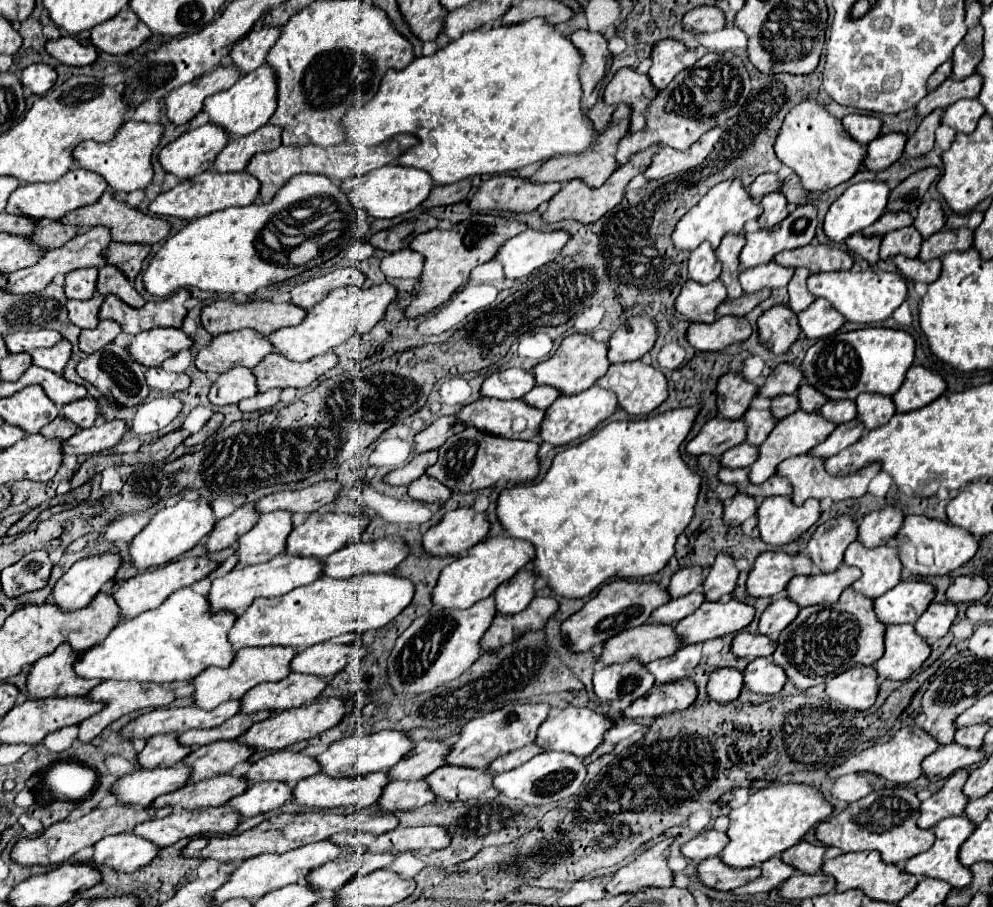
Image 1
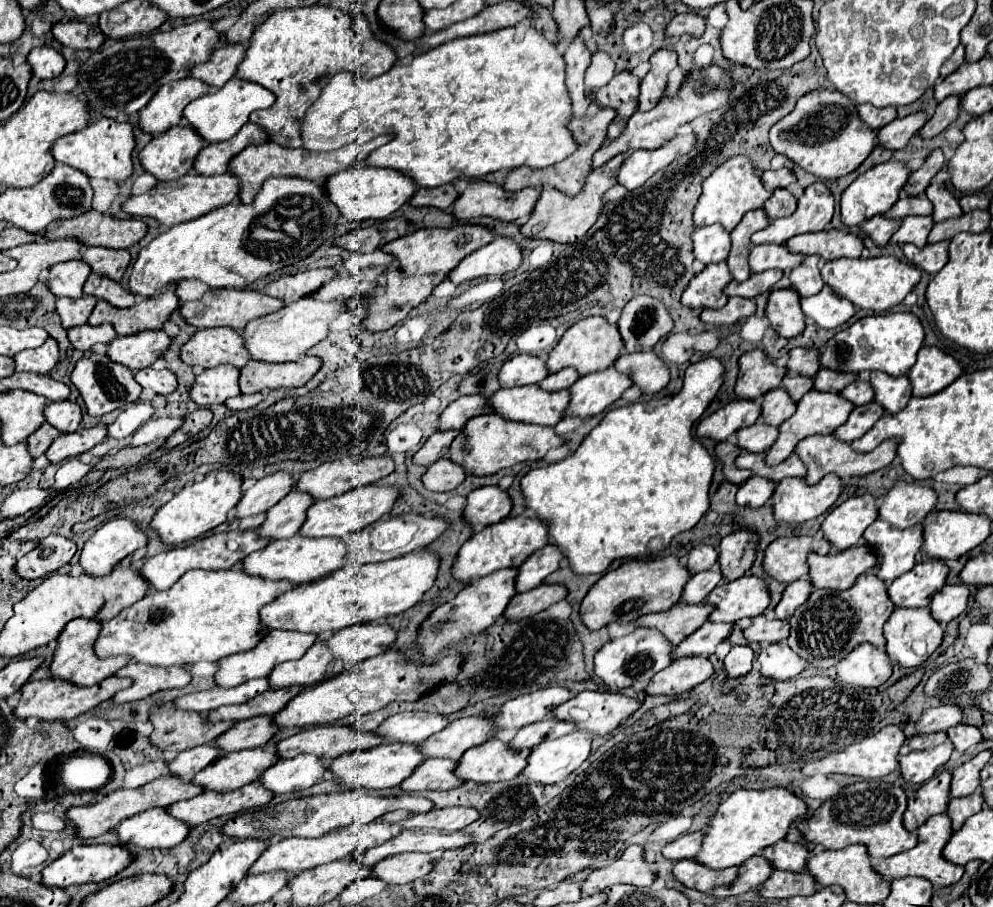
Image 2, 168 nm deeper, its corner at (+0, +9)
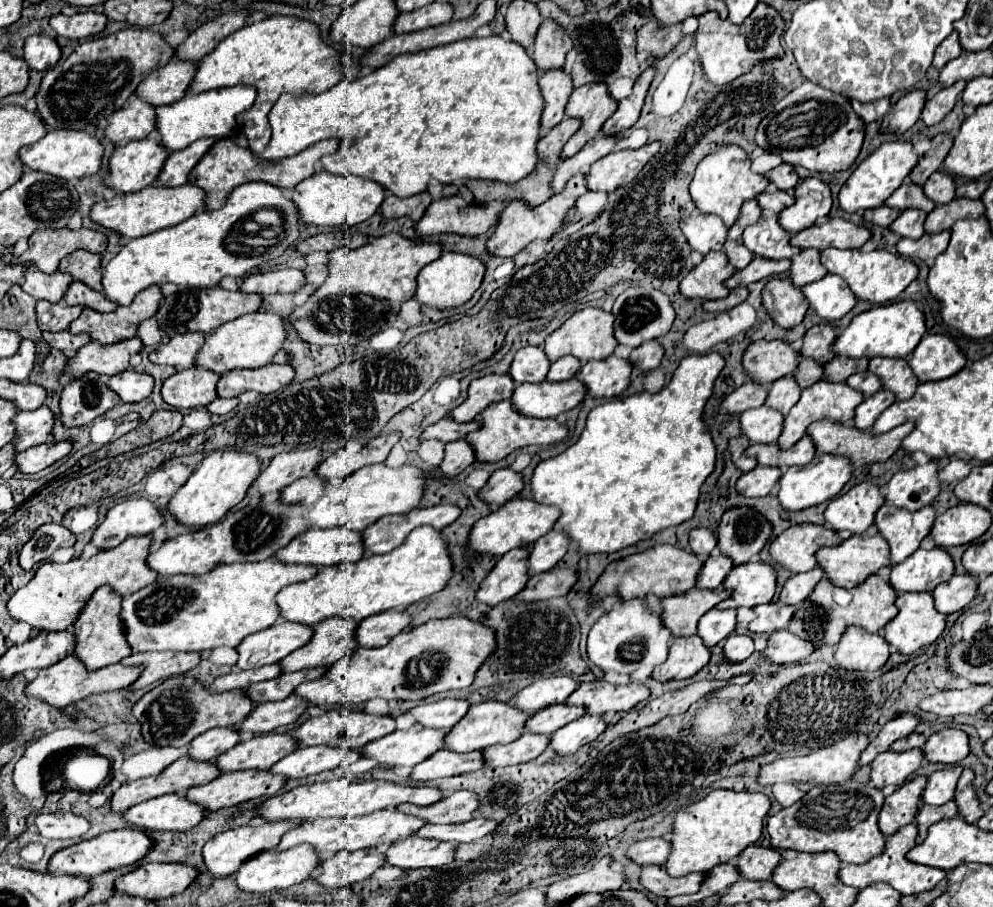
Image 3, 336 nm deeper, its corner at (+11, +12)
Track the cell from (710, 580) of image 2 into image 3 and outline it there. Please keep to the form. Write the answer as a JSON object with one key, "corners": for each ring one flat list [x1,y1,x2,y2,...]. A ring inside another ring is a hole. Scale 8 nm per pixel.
{"corners":[[713,552,713,554,703,562,703,566,701,566,699,574,697,574,697,584,695,584,695,588,699,588,699,590,719,588,731,568,733,568,733,564,731,564,731,560,729,560,727,556,719,554,719,552]]}

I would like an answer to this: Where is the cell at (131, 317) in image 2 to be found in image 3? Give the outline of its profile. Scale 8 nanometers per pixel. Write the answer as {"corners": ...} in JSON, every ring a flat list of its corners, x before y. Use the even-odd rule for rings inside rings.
{"corners":[[151,286,141,290,129,306,119,306,115,312,101,314,91,308,83,308,81,316,71,322,71,332,89,332,93,340,101,344,113,344,119,340,133,338,137,334,137,326,155,316,159,310,163,294,159,286]]}

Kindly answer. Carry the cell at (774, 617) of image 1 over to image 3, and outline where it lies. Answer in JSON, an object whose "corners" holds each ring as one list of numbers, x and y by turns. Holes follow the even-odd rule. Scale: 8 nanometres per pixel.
{"corners":[[813,568,809,572,803,574,795,574,791,576,779,596,781,604,799,604,801,600,805,600,805,596,809,596,809,592,815,588,815,584,823,578,823,570,821,568]]}

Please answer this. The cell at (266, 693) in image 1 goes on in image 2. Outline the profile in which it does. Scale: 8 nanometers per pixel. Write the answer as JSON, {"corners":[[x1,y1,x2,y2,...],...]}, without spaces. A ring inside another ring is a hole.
{"corners":[[318,639,310,651,298,661,280,663,270,675,270,687,282,689,290,685,314,685,340,675,344,661,336,659,328,649,328,639]]}

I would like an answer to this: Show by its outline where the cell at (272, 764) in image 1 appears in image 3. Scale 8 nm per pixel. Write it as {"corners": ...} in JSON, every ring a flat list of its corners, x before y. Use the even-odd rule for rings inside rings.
{"corners":[[333,708,325,714,319,714,315,718,305,720,293,730,293,738,299,742,299,746,347,746,347,748,363,748,367,742,373,742,389,732,395,730,395,720,389,716,371,716,365,712,355,712,349,708]]}

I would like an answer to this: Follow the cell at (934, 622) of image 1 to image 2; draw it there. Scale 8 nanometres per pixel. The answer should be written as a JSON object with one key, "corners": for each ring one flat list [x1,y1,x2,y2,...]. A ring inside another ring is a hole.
{"corners":[[958,583,958,585,944,585,932,599,930,603,930,609,932,609,932,615,942,623,950,623,952,619,956,619,964,609,966,609,966,603,968,603,968,597,970,597,970,589,968,585,964,583]]}

